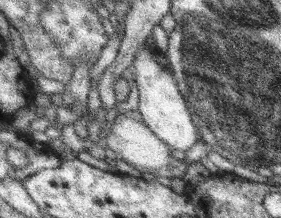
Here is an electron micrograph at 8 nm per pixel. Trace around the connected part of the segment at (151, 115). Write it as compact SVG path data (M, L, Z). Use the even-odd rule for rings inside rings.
M145 44L135 58L133 72L140 91L138 111L144 116L147 126L172 149L189 152L199 140L202 140L202 130L195 122L194 111L191 110L174 71L169 72L163 64L160 64L156 55L159 55L159 51Z

